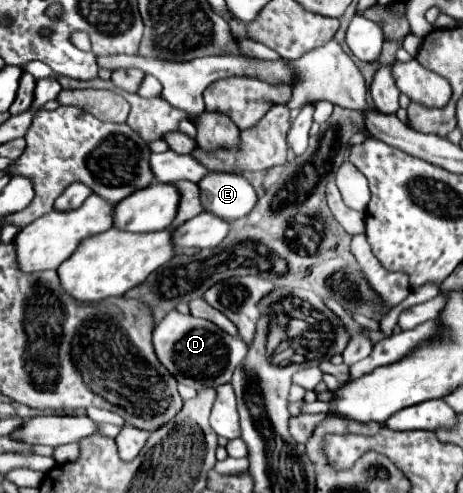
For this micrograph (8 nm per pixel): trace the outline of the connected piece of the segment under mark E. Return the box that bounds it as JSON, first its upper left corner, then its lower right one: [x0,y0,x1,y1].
[198,173,258,221]

